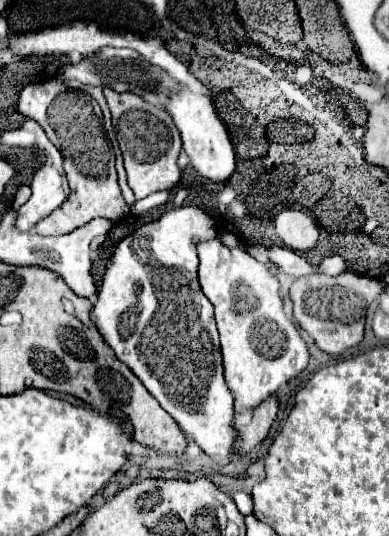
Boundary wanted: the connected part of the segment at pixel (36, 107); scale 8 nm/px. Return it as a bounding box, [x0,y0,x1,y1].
[17,78,129,236]

